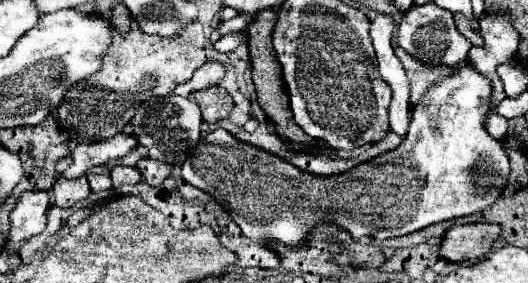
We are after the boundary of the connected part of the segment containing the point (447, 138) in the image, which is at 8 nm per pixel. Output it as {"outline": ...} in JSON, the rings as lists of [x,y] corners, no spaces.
{"outline":[[[462,62],[452,76],[434,84],[422,102],[412,110],[410,130],[396,150],[386,152],[372,162],[358,164],[346,174],[324,178],[306,174],[266,150],[238,142],[220,128],[200,140],[198,148],[194,148],[182,166],[182,178],[188,184],[208,192],[230,214],[240,230],[260,246],[266,246],[268,242],[302,246],[306,244],[308,232],[318,220],[338,224],[356,240],[362,236],[386,240],[412,234],[436,222],[478,214],[502,196],[510,162],[502,142],[492,138],[484,128],[484,116],[490,110],[490,96],[492,88],[488,80],[472,66]]]}

